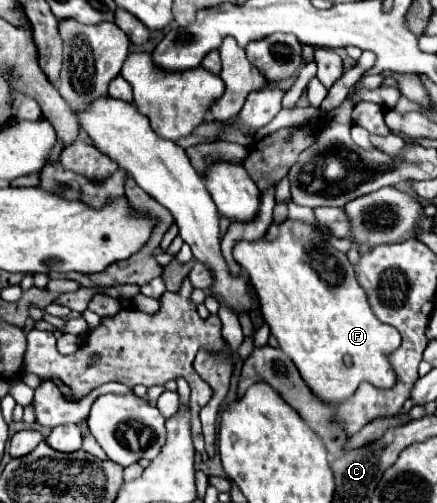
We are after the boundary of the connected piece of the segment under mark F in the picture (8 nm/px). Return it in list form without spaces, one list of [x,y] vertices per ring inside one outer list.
[[[285,219],[281,223],[273,221],[267,235],[263,235],[257,243],[239,241],[233,249],[233,257],[251,277],[261,301],[263,319],[269,323],[271,335],[277,337],[283,353],[289,355],[293,363],[297,363],[303,381],[317,397],[339,405],[355,393],[357,383],[361,381],[369,381],[371,385],[383,389],[395,385],[395,373],[387,361],[387,353],[393,353],[401,345],[401,335],[391,325],[377,321],[367,303],[365,291],[355,279],[353,265],[345,253],[337,251],[327,241],[327,235],[329,233],[321,231],[319,225],[313,223],[295,219]]]

